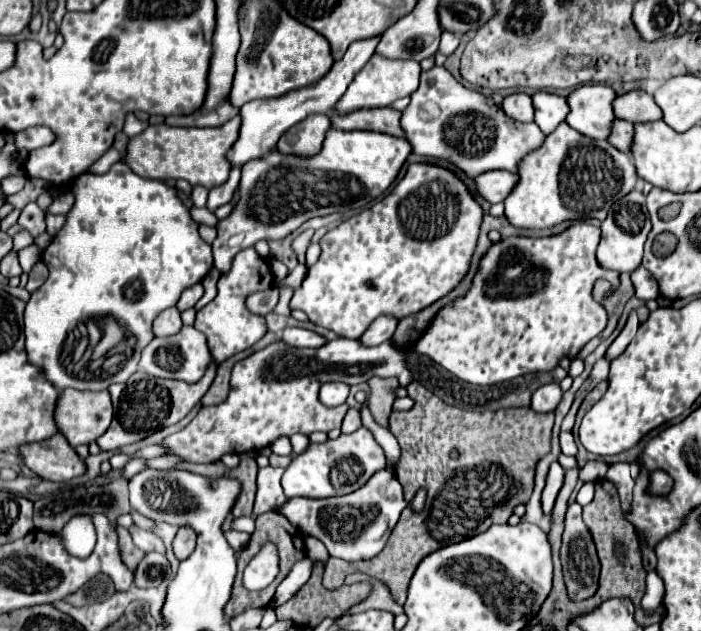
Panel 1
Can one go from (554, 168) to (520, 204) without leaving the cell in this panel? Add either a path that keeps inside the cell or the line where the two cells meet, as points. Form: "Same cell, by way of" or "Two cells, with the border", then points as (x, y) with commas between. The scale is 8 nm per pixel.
Same cell, by way of (538, 196)

